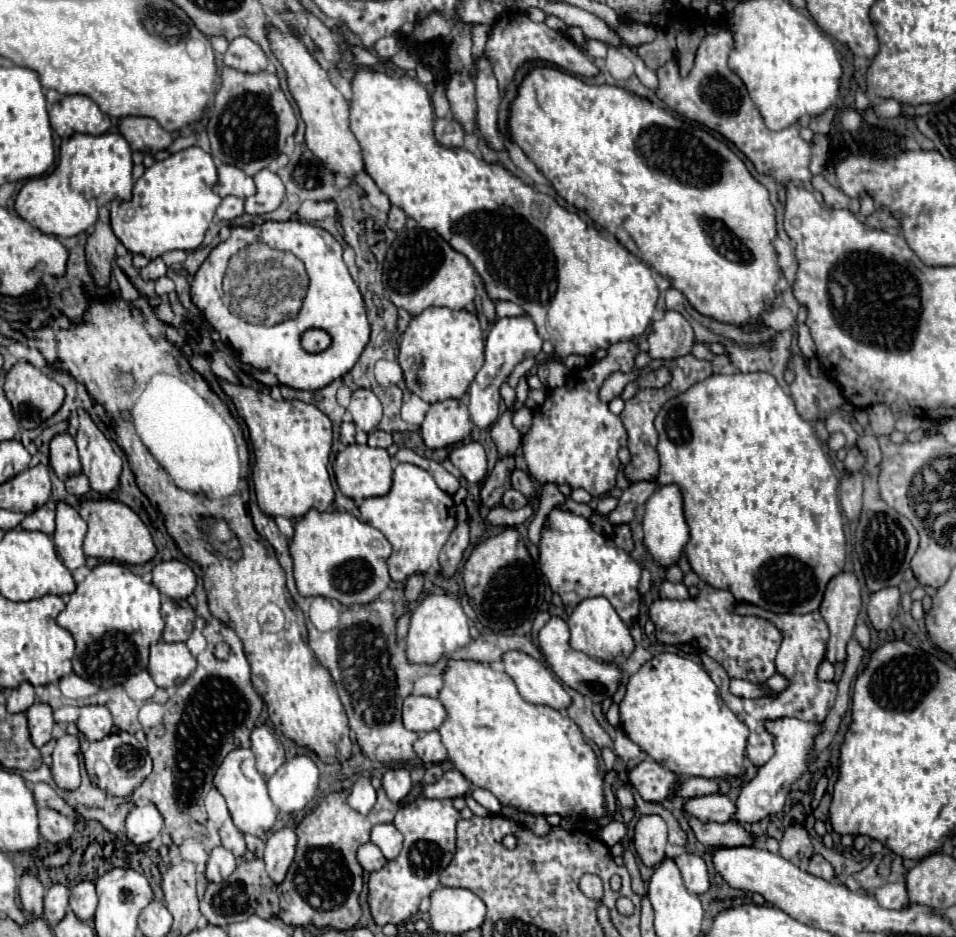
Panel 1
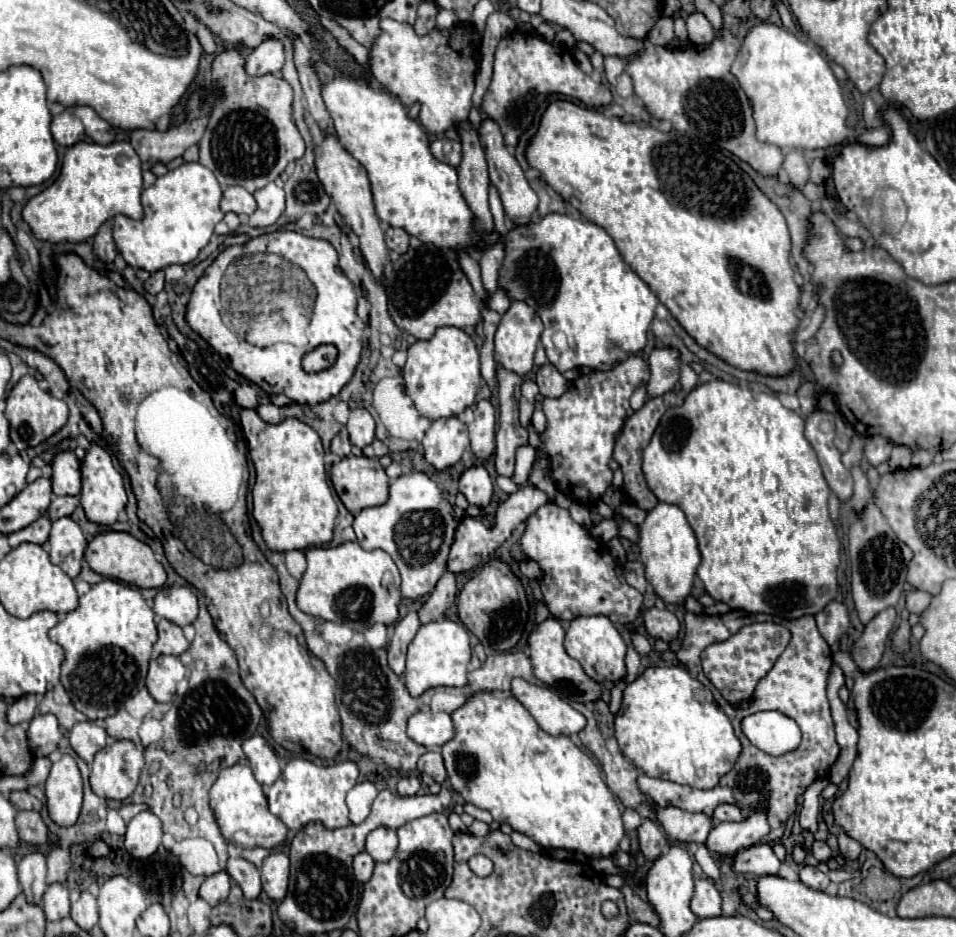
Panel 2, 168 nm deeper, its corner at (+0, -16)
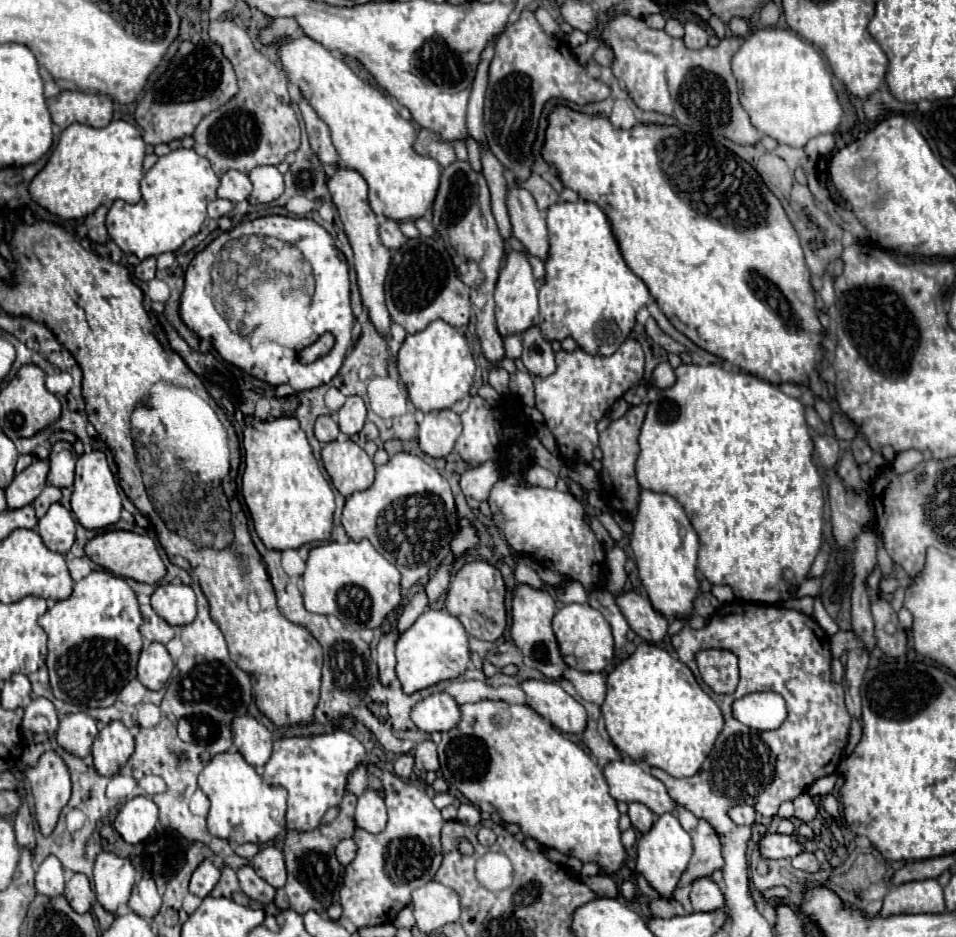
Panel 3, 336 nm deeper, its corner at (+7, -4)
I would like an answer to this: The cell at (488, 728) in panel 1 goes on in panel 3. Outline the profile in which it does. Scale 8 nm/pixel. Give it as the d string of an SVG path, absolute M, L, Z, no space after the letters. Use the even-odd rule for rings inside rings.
M494 700L464 704L462 722L442 734L438 756L446 782L458 788L482 812L500 814L506 822L520 826L524 836L538 840L546 848L556 848L582 862L596 862L606 874L614 874L624 866L626 850L618 828L620 812L616 800L610 796L602 770L590 754L568 740L530 706Z

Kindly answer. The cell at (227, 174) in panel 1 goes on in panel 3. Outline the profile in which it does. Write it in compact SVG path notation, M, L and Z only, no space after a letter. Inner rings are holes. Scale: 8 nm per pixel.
M230 170L220 178L220 188L218 188L220 198L226 198L230 202L242 202L250 196L250 192L252 192L252 182L244 172Z

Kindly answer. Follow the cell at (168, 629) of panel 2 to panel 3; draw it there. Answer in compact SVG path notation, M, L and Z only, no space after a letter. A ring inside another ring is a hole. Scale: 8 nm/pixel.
M140 604L140 612L142 612L142 618L144 618L144 624L140 626L140 634L144 636L144 640L166 644L168 640L174 638L174 628L168 622L164 622L152 610L150 604Z

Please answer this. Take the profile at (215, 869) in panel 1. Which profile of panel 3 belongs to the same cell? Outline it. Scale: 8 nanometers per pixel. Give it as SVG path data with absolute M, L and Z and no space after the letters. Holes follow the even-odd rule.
M204 860L192 874L190 880L190 892L198 898L206 898L212 888L216 886L216 882L220 880L220 868L216 868L210 860Z

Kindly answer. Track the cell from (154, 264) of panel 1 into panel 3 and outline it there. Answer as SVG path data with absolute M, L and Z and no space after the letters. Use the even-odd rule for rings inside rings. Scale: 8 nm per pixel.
M154 256L142 260L142 262L134 268L134 276L136 276L138 280L144 280L144 282L152 280L154 274L156 274L156 258L154 258Z

